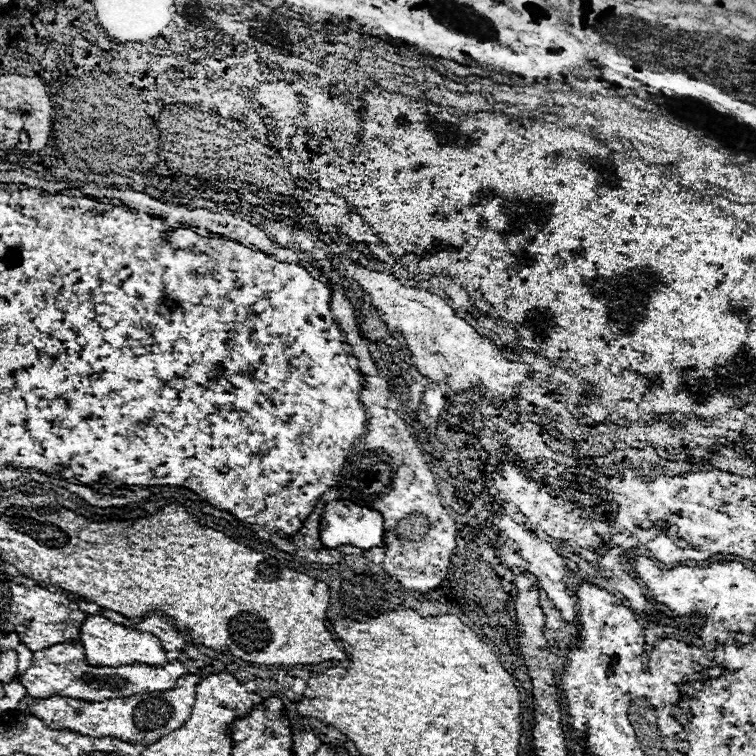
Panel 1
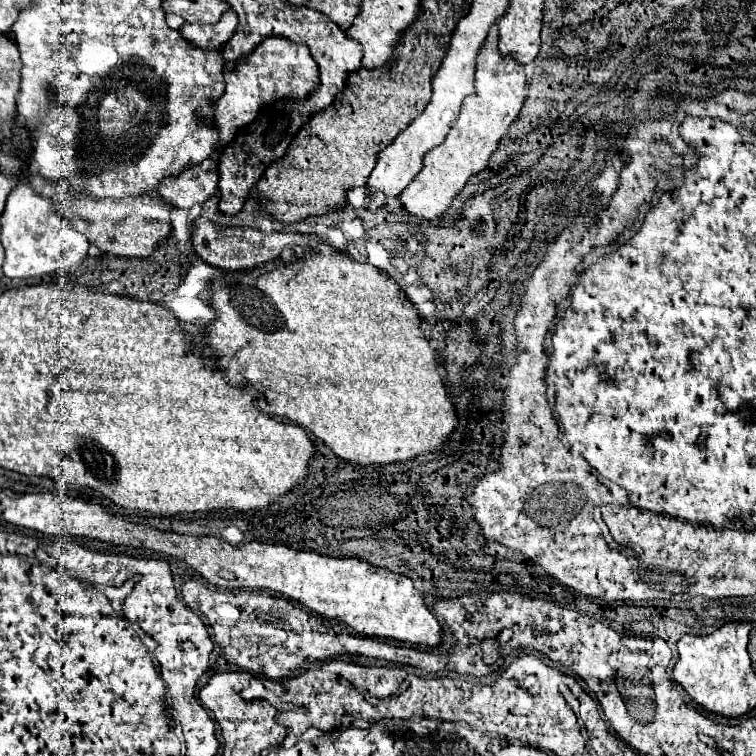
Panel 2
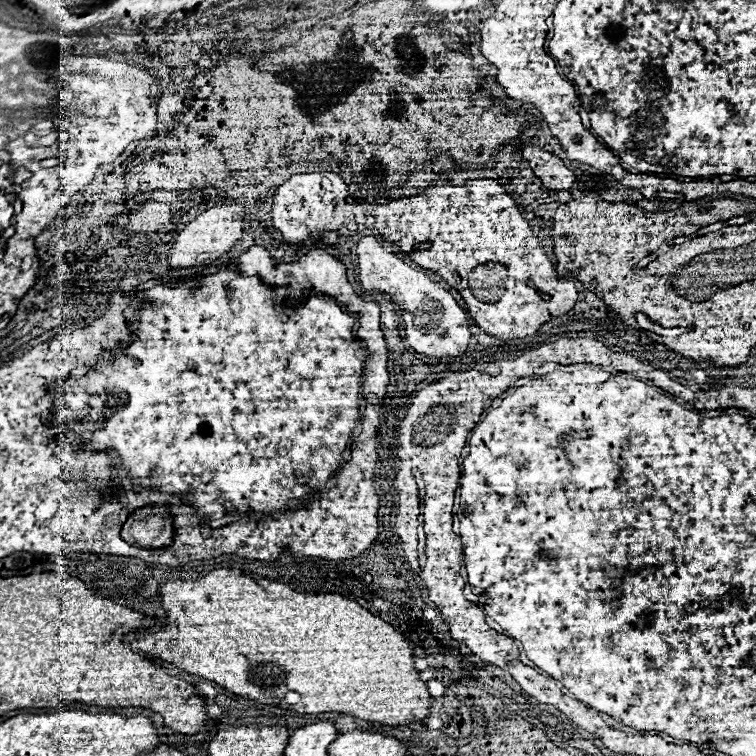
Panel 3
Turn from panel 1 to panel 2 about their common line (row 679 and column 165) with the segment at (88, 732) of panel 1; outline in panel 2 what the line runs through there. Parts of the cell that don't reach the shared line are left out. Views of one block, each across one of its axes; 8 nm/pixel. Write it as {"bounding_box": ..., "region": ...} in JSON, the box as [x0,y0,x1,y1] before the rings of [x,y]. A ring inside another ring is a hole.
{"bounding_box":[158,158,218,208],"region":[[[206,158],[202,164],[196,164],[184,170],[178,176],[170,176],[162,180],[158,194],[172,206],[192,208],[194,204],[204,204],[214,192],[218,184],[218,162]]]}

